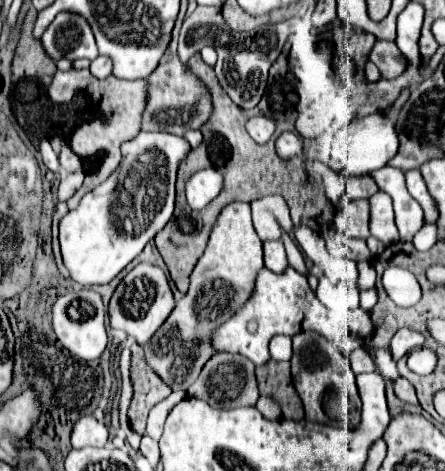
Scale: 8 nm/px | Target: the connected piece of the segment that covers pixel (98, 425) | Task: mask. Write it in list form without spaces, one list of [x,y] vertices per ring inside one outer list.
[[[82,416],[72,428],[72,446],[104,446],[108,442],[108,426],[94,416]]]

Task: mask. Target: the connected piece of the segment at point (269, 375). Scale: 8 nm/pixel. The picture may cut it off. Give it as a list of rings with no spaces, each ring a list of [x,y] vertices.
[[[270,360],[256,368],[260,394],[266,394],[274,398],[282,406],[282,416],[290,420],[304,418],[302,400],[294,390],[292,374],[290,374],[290,362],[276,362]]]

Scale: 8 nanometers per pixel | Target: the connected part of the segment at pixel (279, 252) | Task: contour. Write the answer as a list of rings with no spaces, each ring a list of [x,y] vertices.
[[[264,242],[264,266],[276,274],[284,272],[284,268],[288,268],[288,258],[286,258],[286,250],[284,244],[278,242]]]

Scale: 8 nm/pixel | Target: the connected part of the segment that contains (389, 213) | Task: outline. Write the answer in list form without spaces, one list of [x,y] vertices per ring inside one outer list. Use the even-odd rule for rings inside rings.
[[[379,190],[372,198],[369,198],[369,204],[371,236],[380,240],[385,246],[399,241],[399,232],[395,224],[390,195]]]

